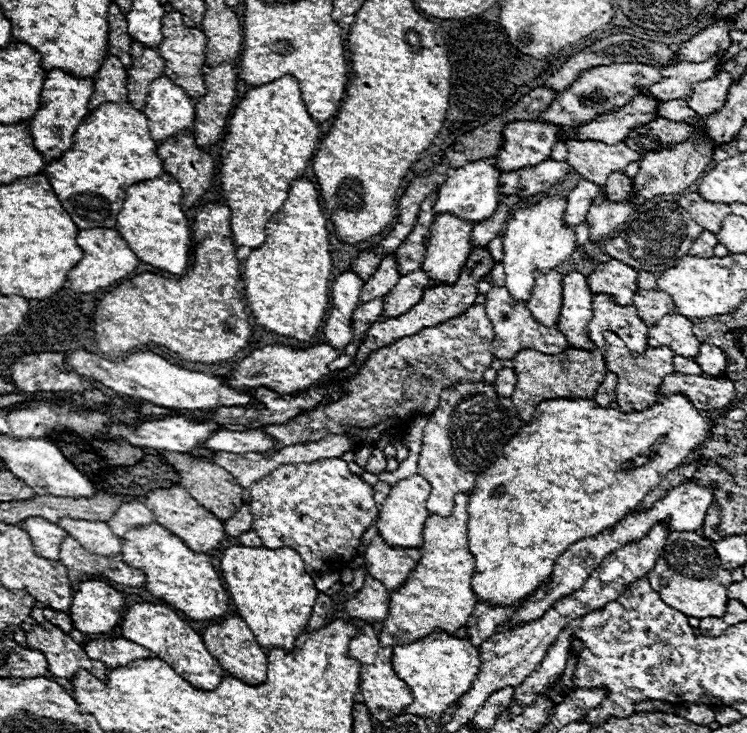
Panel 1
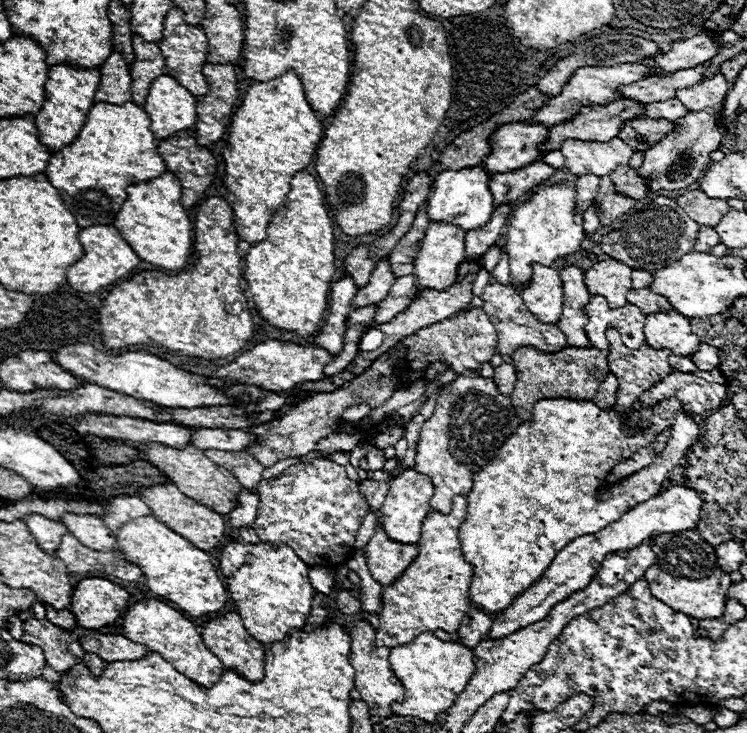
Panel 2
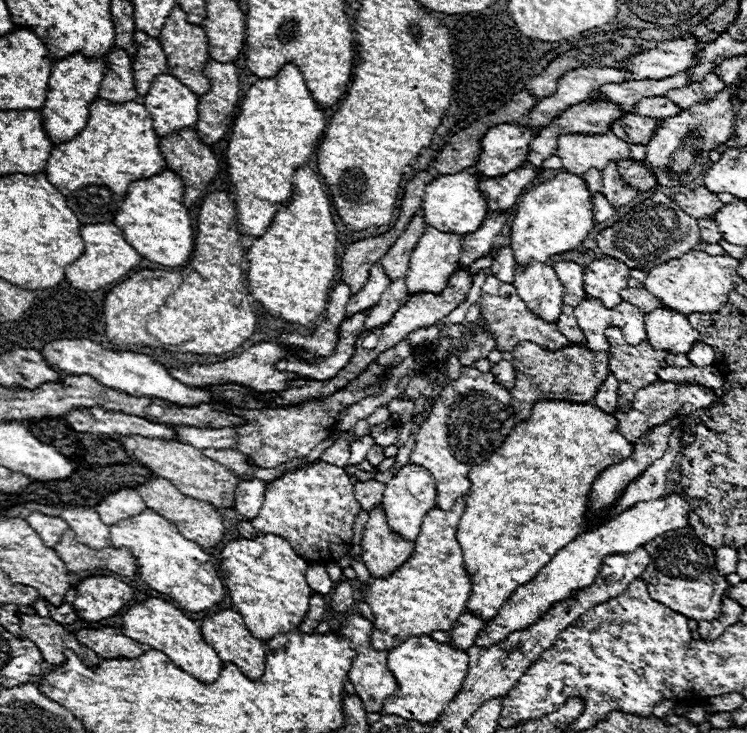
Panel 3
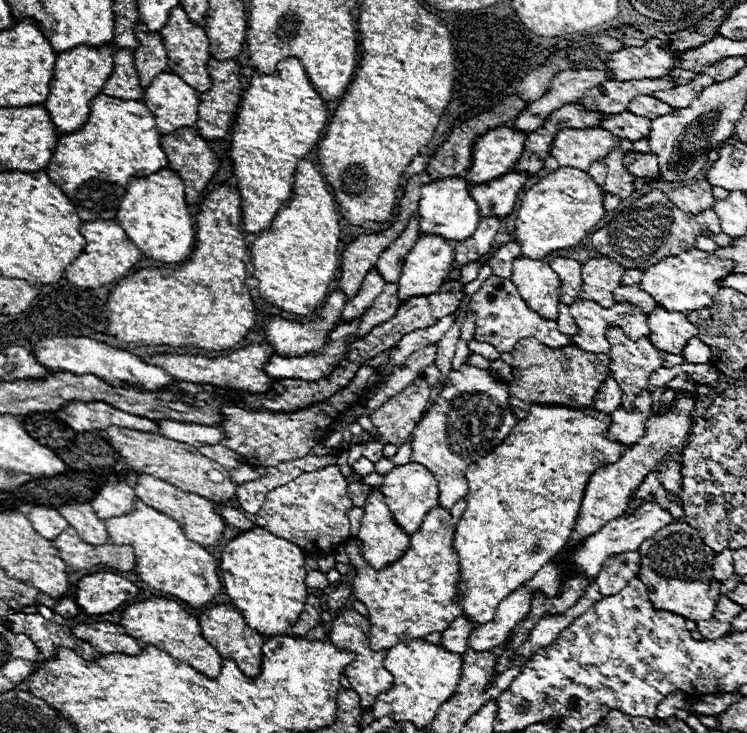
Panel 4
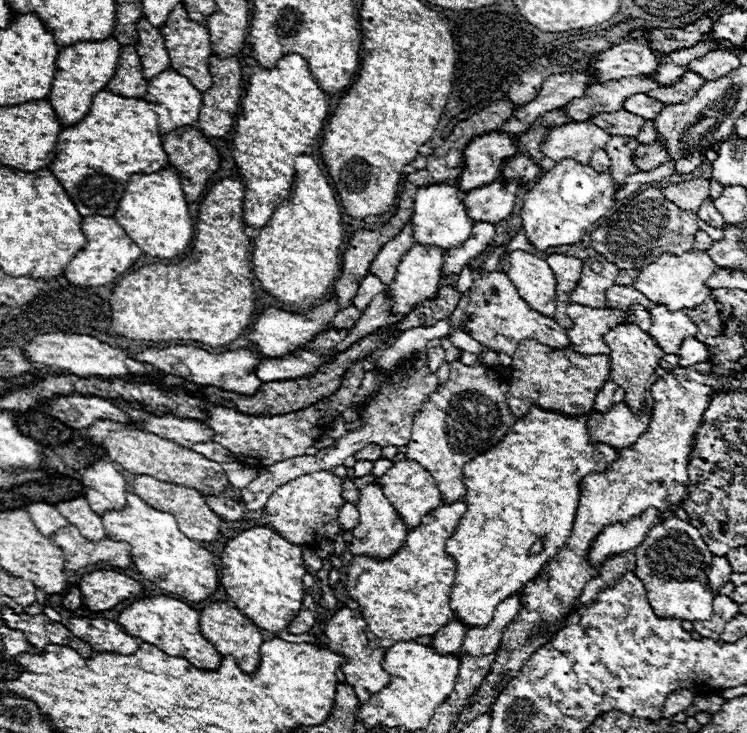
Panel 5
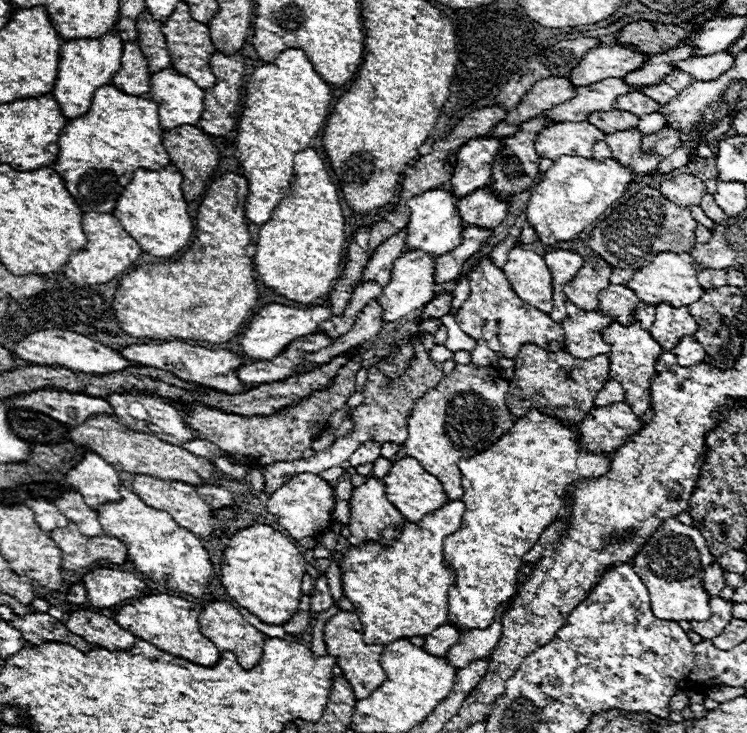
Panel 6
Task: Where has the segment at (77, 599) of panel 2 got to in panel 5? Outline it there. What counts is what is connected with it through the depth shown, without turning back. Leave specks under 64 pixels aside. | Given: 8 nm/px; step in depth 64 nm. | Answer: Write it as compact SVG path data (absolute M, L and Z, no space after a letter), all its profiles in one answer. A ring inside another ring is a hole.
M96 570L86 574L80 584L82 602L86 608L102 612L114 608L126 598L136 598L142 594L144 586L134 578L114 572L114 570Z

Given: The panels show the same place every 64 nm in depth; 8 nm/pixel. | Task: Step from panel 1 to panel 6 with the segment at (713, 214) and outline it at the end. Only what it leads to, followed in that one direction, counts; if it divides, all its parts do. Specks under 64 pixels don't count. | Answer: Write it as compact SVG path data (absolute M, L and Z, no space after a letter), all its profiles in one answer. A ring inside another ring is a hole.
M676 174L670 180L660 184L660 194L666 196L670 202L686 208L690 204L700 204L700 198L706 194L704 182L690 174Z

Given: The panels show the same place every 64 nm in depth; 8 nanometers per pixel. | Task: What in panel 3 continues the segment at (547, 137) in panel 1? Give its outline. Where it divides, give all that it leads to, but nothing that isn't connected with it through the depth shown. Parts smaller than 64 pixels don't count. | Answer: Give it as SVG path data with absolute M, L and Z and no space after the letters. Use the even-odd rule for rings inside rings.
M498 124L490 128L480 140L480 156L476 162L478 178L496 178L508 174L524 164L530 140L538 134L536 128Z

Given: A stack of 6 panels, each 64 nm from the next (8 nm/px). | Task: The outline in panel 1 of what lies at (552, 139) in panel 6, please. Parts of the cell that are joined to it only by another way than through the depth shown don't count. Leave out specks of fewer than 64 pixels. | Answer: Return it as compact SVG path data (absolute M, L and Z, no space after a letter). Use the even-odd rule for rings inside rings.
M568 140L568 158L566 162L578 172L582 178L594 180L596 184L604 184L610 172L624 170L630 162L640 160L640 154L628 148L624 142L604 144L604 142L582 142Z

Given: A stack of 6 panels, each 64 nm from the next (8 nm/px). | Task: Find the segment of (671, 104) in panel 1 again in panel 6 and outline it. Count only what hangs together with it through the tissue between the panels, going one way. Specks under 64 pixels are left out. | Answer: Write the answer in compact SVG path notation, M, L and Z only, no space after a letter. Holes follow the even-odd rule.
M628 92L626 96L618 96L618 100L614 102L616 110L624 110L624 112L634 112L634 116L642 118L650 112L658 112L660 104L654 102L652 98L644 96L642 92Z

